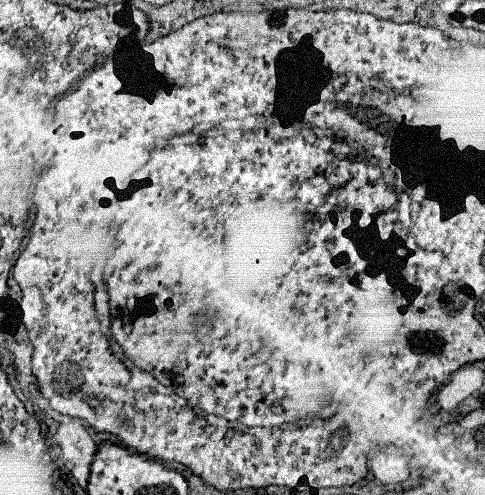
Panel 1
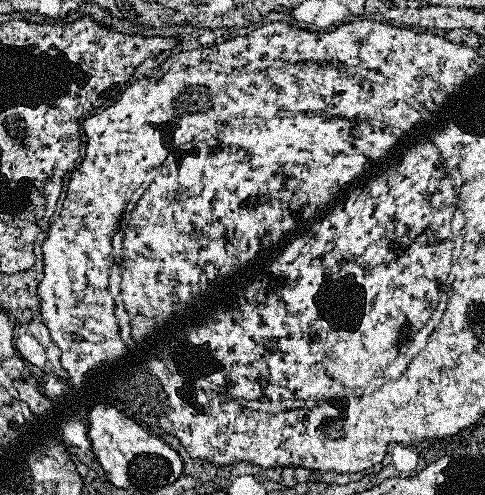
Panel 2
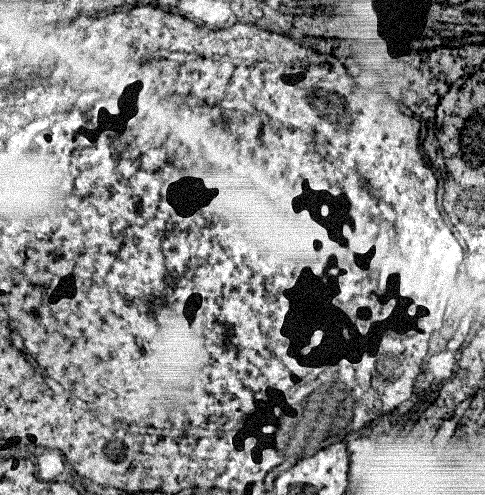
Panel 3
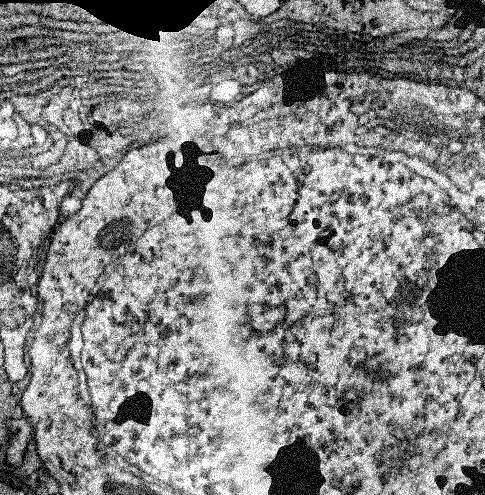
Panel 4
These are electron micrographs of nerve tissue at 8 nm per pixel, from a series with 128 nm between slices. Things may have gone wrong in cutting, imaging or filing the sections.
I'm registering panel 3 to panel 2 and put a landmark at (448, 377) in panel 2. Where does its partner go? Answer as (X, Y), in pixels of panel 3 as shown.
(11, 382)

